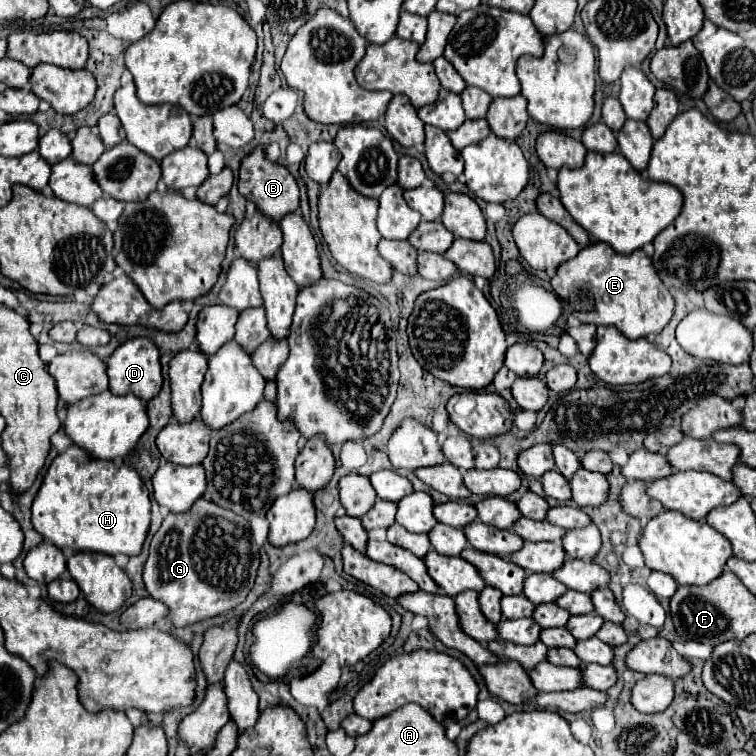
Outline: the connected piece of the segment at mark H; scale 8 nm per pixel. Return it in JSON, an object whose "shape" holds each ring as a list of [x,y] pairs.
{"shape":[[[72,444],[62,454],[58,454],[46,476],[44,482],[32,502],[32,522],[34,528],[46,536],[54,546],[70,546],[74,550],[94,550],[102,554],[126,554],[136,556],[146,540],[148,526],[150,526],[150,500],[140,474],[130,468],[128,464],[116,464],[112,460],[98,460],[92,458],[86,450]]]}

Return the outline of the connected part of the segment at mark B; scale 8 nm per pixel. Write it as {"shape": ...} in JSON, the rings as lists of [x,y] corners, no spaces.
{"shape":[[[260,146],[242,160],[238,190],[240,190],[240,194],[246,200],[254,202],[254,206],[266,218],[270,218],[272,222],[280,222],[286,214],[292,214],[298,208],[298,194],[300,194],[300,190],[298,190],[298,184],[296,184],[294,176],[284,166],[268,162],[264,158],[264,148],[260,148]]]}

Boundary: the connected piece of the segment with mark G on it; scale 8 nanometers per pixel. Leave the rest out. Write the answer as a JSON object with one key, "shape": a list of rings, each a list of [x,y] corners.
{"shape":[[[198,498],[190,510],[182,514],[168,514],[164,518],[160,530],[152,536],[150,554],[144,564],[142,580],[146,584],[150,598],[168,606],[166,632],[170,632],[174,628],[186,628],[196,622],[216,618],[240,606],[254,586],[258,564],[260,564],[260,554],[252,538],[248,520],[244,520],[238,514],[230,514],[230,510],[214,506],[214,502],[210,500]]]}

